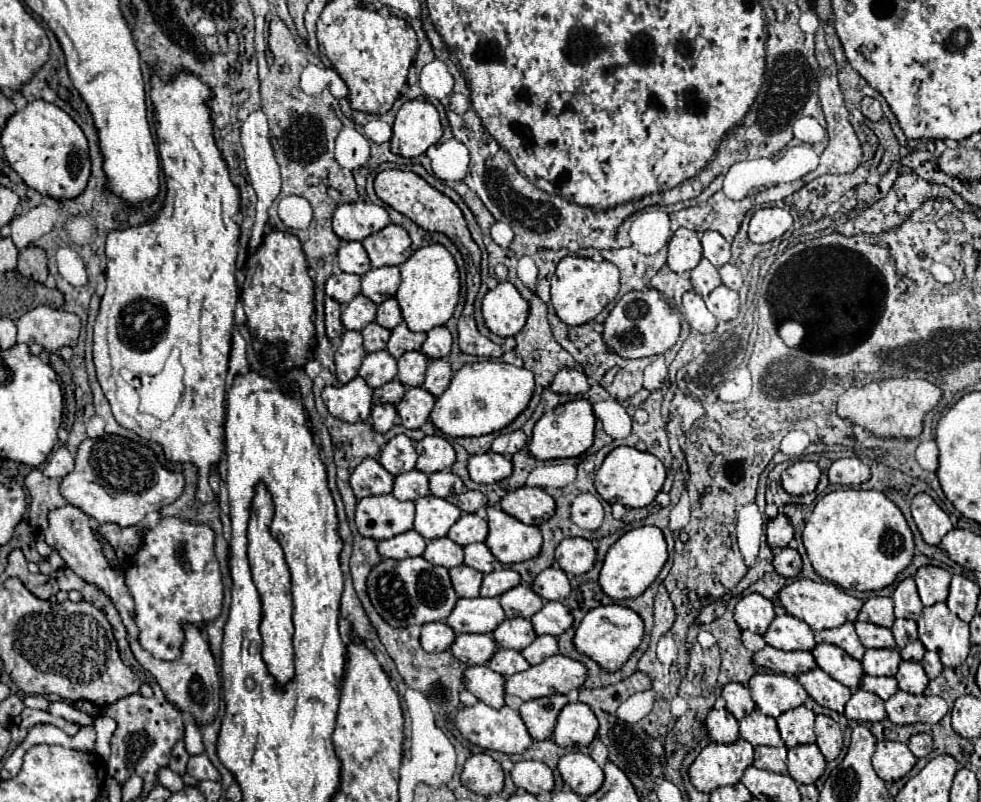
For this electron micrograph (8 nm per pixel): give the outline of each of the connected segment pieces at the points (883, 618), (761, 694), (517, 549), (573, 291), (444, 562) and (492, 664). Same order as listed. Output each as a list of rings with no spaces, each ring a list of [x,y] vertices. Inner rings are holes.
[[[871,597],[863,603],[857,619],[873,625],[881,625],[881,627],[891,627],[895,621],[893,601],[889,597]]]
[[[757,673],[747,683],[757,709],[765,715],[779,717],[781,713],[805,703],[807,691],[793,677],[781,673]]]
[[[487,509],[489,537],[485,545],[503,563],[521,563],[537,557],[541,551],[541,531],[535,525],[525,525],[501,509]]]
[[[567,255],[559,261],[551,277],[551,303],[555,313],[567,325],[583,325],[595,319],[609,301],[619,293],[619,269],[609,261],[593,261],[587,257]]]
[[[441,537],[441,539],[433,539],[427,543],[423,557],[433,565],[451,569],[463,563],[463,547],[451,541],[449,537]]]
[[[499,649],[491,657],[487,667],[501,673],[501,675],[505,675],[505,677],[511,677],[511,675],[515,675],[519,671],[529,669],[531,665],[525,661],[525,657],[519,651],[515,651],[515,649]]]

